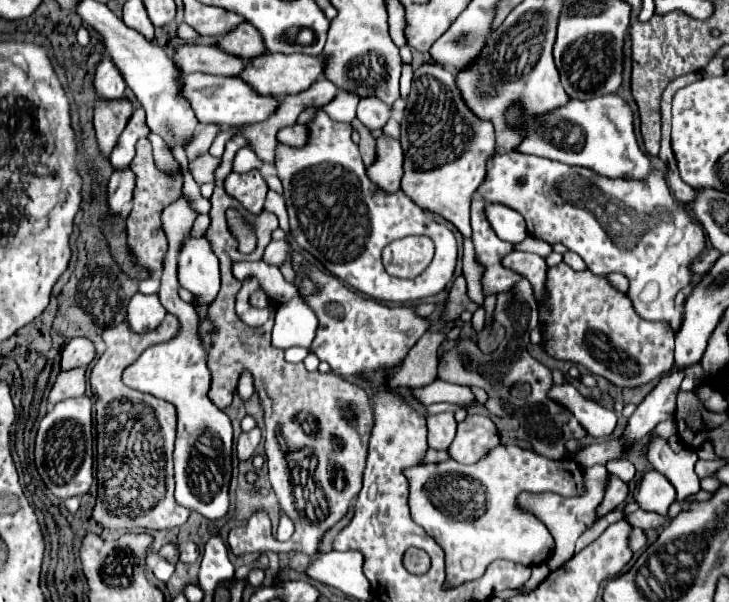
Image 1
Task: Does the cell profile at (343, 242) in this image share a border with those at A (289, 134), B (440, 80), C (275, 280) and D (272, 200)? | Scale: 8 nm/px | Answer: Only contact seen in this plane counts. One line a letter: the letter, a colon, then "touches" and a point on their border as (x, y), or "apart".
A: touches (302, 145)
B: touches (414, 202)
C: apart
D: touches (288, 214)

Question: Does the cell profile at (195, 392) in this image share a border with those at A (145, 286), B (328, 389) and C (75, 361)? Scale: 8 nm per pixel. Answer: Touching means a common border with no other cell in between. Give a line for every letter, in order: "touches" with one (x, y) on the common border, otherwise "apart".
A: touches (159, 283)
B: touches (210, 381)
C: apart

